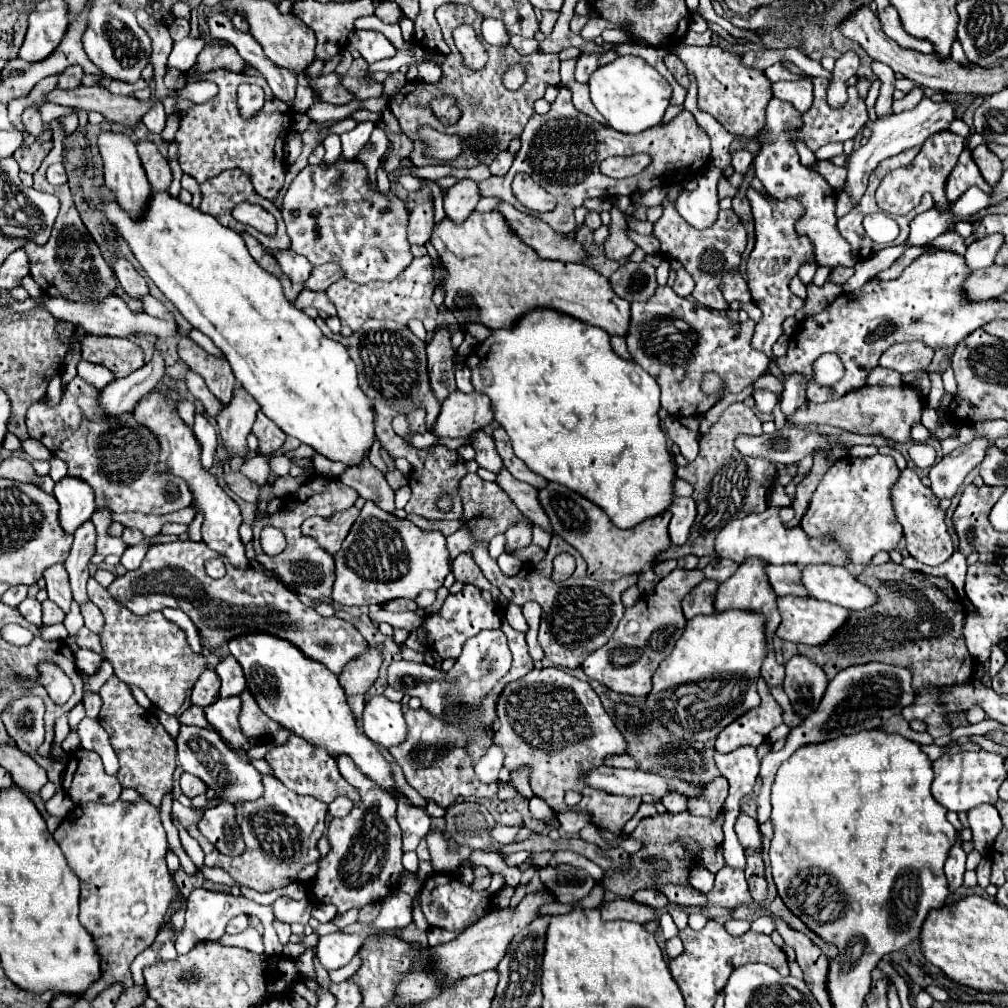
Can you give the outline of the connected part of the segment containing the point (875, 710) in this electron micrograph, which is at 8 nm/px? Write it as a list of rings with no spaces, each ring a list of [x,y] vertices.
[[[865,663],[865,665],[851,665],[843,669],[837,677],[829,681],[829,687],[825,691],[825,697],[821,699],[819,707],[805,717],[805,721],[797,727],[791,729],[791,733],[785,739],[785,747],[781,751],[769,751],[761,759],[761,779],[763,787],[757,797],[757,821],[765,823],[771,815],[771,805],[769,805],[769,787],[773,783],[773,775],[779,769],[779,765],[789,759],[801,745],[807,743],[821,743],[835,739],[839,735],[847,733],[857,733],[861,729],[869,727],[879,727],[883,725],[889,717],[899,715],[903,707],[915,701],[915,693],[911,687],[911,671],[907,667],[897,667],[897,665],[887,665],[887,663]]]

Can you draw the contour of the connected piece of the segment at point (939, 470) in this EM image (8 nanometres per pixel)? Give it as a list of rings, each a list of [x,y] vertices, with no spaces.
[[[973,439],[967,445],[957,447],[951,455],[945,455],[937,465],[931,467],[931,491],[937,499],[951,499],[967,473],[979,465],[985,457],[985,447],[989,441]]]

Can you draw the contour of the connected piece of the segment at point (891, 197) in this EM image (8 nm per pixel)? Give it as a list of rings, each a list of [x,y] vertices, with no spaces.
[[[939,131],[935,135],[931,135],[919,155],[907,165],[895,171],[895,175],[885,175],[883,181],[877,187],[877,205],[881,207],[881,211],[889,213],[889,215],[907,215],[911,209],[915,209],[923,197],[923,193],[931,193],[935,199],[935,205],[941,207],[941,203],[947,203],[945,199],[945,179],[953,167],[953,163],[957,163],[959,153],[965,147],[965,139],[951,133],[951,131]]]

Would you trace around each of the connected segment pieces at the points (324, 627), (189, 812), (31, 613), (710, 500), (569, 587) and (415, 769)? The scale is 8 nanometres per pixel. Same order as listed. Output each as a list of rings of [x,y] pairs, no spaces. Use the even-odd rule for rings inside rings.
[[[179,539],[173,543],[165,543],[165,545],[153,545],[153,547],[149,547],[141,567],[135,571],[127,571],[123,577],[115,577],[115,581],[107,587],[107,591],[117,603],[127,607],[135,615],[145,615],[149,611],[161,611],[163,607],[177,607],[177,609],[185,611],[193,619],[193,623],[201,635],[201,645],[205,649],[215,649],[223,641],[229,641],[233,635],[243,635],[245,631],[269,631],[277,637],[289,639],[295,647],[301,647],[301,651],[305,651],[305,655],[325,663],[325,667],[329,667],[335,675],[339,675],[349,661],[353,661],[355,657],[363,655],[369,649],[369,643],[365,641],[365,637],[359,633],[359,629],[353,623],[343,621],[335,615],[321,617],[319,613],[315,613],[315,609],[301,603],[297,599],[297,595],[293,595],[277,579],[267,579],[257,569],[237,571],[235,567],[231,567],[229,561],[223,561],[227,565],[225,577],[213,579],[205,571],[205,563],[209,559],[225,559],[225,557],[221,557],[219,553],[209,549],[203,541],[195,543],[191,539]]]
[[[173,799],[171,817],[177,819],[183,827],[197,825],[197,821],[201,819],[201,815],[203,815],[201,809],[195,809],[195,807],[183,807],[177,799]]]
[[[27,597],[19,607],[19,613],[33,625],[41,625],[41,603],[37,599]]]
[[[743,403],[730,405],[719,417],[719,421],[709,429],[707,435],[699,439],[701,451],[693,463],[687,467],[677,469],[677,475],[693,485],[693,499],[697,503],[697,517],[691,527],[689,541],[685,545],[669,545],[659,557],[657,563],[679,559],[683,555],[711,555],[713,553],[713,541],[717,531],[725,527],[735,517],[745,517],[755,511],[765,511],[769,507],[767,495],[769,487],[775,477],[775,465],[765,459],[749,459],[743,457],[735,447],[733,441],[737,435],[749,433],[749,435],[761,435],[761,421],[755,415],[755,411],[745,407]]]
[[[459,529],[453,535],[449,535],[447,547],[449,547],[451,559],[455,559],[463,551],[473,551],[475,563],[481,567],[483,575],[493,585],[507,585],[513,589],[515,595],[513,595],[511,603],[523,605],[527,601],[537,601],[541,605],[543,615],[541,615],[539,643],[545,651],[545,657],[549,661],[557,663],[559,667],[579,667],[589,651],[595,651],[605,641],[609,641],[609,637],[613,635],[613,631],[615,631],[615,627],[625,611],[625,607],[621,605],[621,593],[627,587],[635,585],[637,577],[639,577],[637,573],[631,573],[631,575],[623,575],[617,581],[599,581],[595,587],[587,587],[587,563],[585,563],[585,559],[581,557],[581,553],[575,547],[565,543],[565,539],[561,539],[559,535],[553,535],[547,557],[541,563],[525,563],[515,577],[505,577],[501,573],[497,561],[493,561],[489,557],[487,543],[473,543],[473,539],[469,539],[467,531]],[[561,551],[567,551],[577,559],[577,569],[569,579],[555,581],[555,579],[551,579],[551,571],[553,571],[551,559],[555,555],[559,555]]]
[[[409,709],[405,713],[405,721],[407,721],[407,739],[401,745],[391,747],[389,753],[393,757],[405,757],[407,783],[415,791],[419,791],[421,797],[433,799],[441,807],[449,807],[451,803],[455,803],[457,797],[497,795],[497,785],[481,783],[473,773],[473,765],[461,759],[465,751],[461,751],[461,735],[457,735],[453,727],[441,727],[437,719],[433,719],[427,711],[421,711],[421,709],[415,709],[415,711]]]

